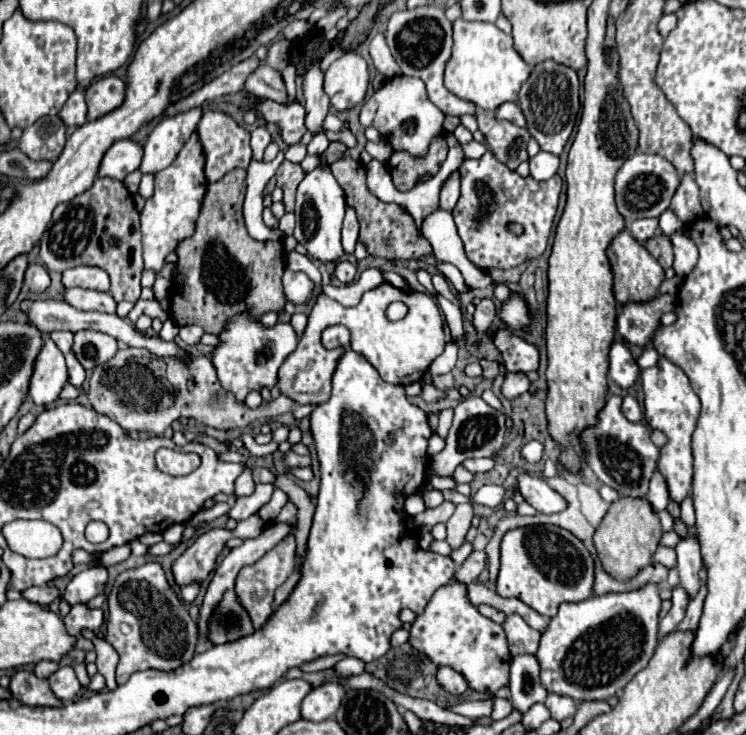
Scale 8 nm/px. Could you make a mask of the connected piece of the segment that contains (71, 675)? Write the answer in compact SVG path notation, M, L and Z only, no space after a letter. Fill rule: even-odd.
M60 666L54 674L50 674L48 682L50 682L52 692L54 692L62 702L70 702L70 700L78 694L78 690L82 688L72 666Z

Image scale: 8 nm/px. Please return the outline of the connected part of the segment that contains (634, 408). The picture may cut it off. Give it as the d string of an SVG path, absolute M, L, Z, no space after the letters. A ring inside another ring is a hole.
M626 394L626 396L624 396L622 412L624 412L624 416L626 416L630 422L640 422L640 420L642 420L640 404L638 404L638 400L636 400L632 394Z

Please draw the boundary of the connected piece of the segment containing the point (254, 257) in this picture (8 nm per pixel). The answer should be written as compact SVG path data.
M236 168L230 170L224 178L218 182L208 184L200 218L196 222L196 232L184 240L178 242L176 246L176 278L172 278L172 296L170 296L170 318L178 326L186 324L198 324L206 332L216 334L224 326L224 320L236 312L252 312L254 318L260 318L268 310L282 312L284 308L284 292L282 292L282 272L286 268L286 254L282 248L280 240L268 240L268 242L258 242L254 240L244 224L242 216L242 202L246 196L246 170Z

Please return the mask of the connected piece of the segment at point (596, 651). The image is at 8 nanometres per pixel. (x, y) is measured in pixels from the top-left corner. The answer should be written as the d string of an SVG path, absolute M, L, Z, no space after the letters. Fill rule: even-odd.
M648 582L644 584L642 588L638 590L632 590L632 592L610 592L610 594L602 594L602 596L594 596L594 598L588 598L588 600L582 600L582 602L566 602L558 608L558 614L550 620L548 624L548 630L542 634L542 640L540 640L540 648L536 652L536 658L540 662L540 680L544 684L544 688L548 692L556 692L556 694L566 694L566 696L572 696L576 702L584 702L584 700L606 700L610 696L614 696L616 692L620 692L630 680L634 674L638 674L646 664L648 660L652 658L654 650L656 650L656 644L658 644L658 612L660 612L660 596L658 596L658 584L654 582Z

